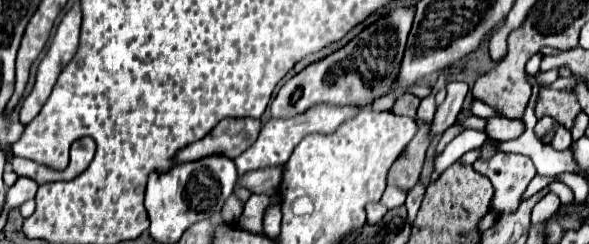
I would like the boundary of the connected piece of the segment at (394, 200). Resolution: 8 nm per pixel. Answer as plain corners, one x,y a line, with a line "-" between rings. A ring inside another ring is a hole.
387,186
380,202
384,203
388,209
399,207
405,203
407,193
394,186

